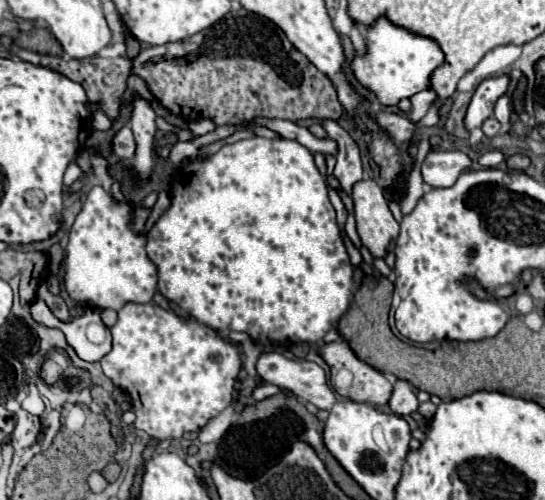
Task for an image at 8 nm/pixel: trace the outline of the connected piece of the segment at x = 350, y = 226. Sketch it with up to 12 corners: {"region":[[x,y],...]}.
{"region":[[349,214],[344,230],[353,244],[360,248],[361,240],[353,214]]}

